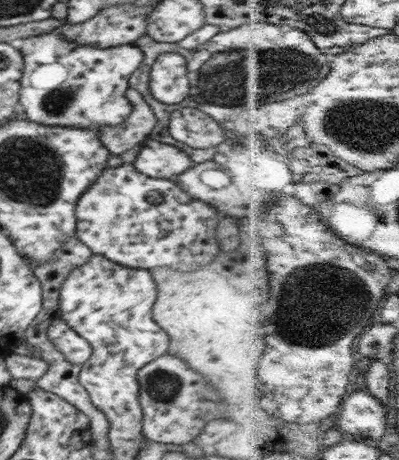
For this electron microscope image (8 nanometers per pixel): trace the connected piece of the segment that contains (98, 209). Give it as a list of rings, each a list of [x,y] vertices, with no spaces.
[[[122,164],[116,168],[103,169],[98,179],[78,199],[75,208],[76,234],[92,254],[106,257],[113,263],[134,269],[152,269],[152,267],[168,267],[176,271],[194,272],[202,269],[202,265],[210,263],[218,253],[216,227],[224,227],[220,223],[222,215],[214,207],[205,202],[190,199],[182,192],[181,187],[173,179],[151,178],[140,173],[133,164]]]

